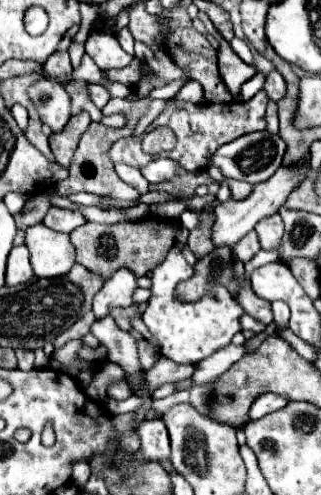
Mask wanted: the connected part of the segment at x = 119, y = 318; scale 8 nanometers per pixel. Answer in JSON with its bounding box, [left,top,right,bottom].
[111,304,141,331]

